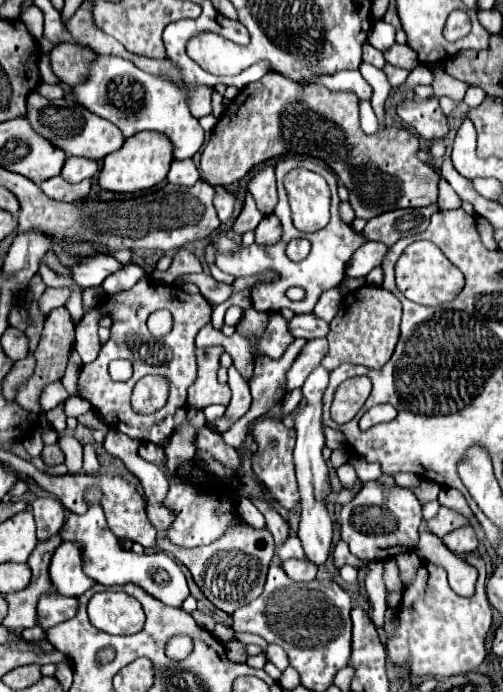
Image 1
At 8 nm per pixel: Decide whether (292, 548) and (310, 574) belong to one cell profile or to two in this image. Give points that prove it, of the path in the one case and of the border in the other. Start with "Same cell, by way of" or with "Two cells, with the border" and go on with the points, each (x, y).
Two cells, with the border (280, 562), (291, 559), (307, 559)

